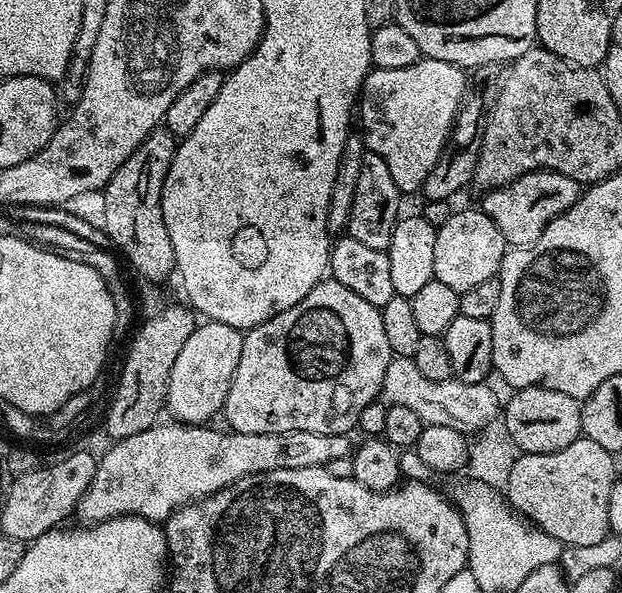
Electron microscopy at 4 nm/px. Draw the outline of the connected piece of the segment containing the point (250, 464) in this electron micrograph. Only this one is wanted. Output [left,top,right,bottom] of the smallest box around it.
[77,421,356,525]

